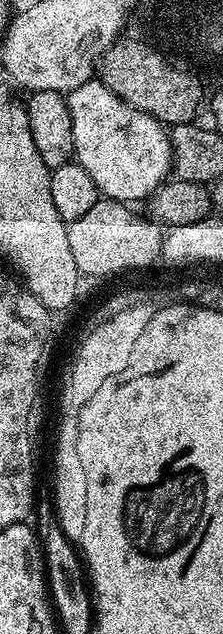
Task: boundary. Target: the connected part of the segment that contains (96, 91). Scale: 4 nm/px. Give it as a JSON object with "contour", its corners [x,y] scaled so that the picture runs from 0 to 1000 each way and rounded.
{"contour":[[[422,121],[300,148],[300,167],[314,169],[332,211],[336,252],[390,270],[471,312],[561,320],[614,320],[628,315],[641,319],[749,284],[771,259],[767,215],[700,185],[583,169]]]}

